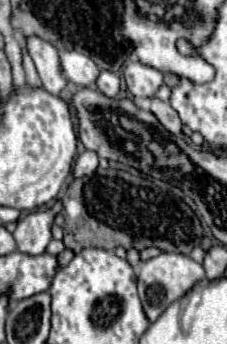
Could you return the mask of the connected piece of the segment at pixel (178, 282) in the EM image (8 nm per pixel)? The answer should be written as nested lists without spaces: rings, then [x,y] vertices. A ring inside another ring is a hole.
[[[162,252],[160,256],[150,258],[148,262],[142,262],[140,272],[138,272],[138,294],[140,294],[148,320],[154,322],[174,300],[184,296],[204,276],[206,274],[204,274],[202,264],[194,262],[186,254],[178,254],[178,252]]]

